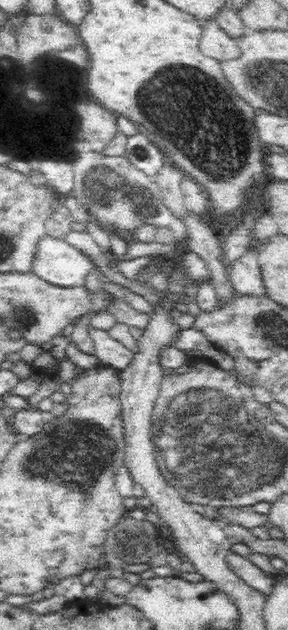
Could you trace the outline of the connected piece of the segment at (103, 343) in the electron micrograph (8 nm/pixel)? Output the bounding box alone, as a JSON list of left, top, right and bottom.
[89,327,134,374]

